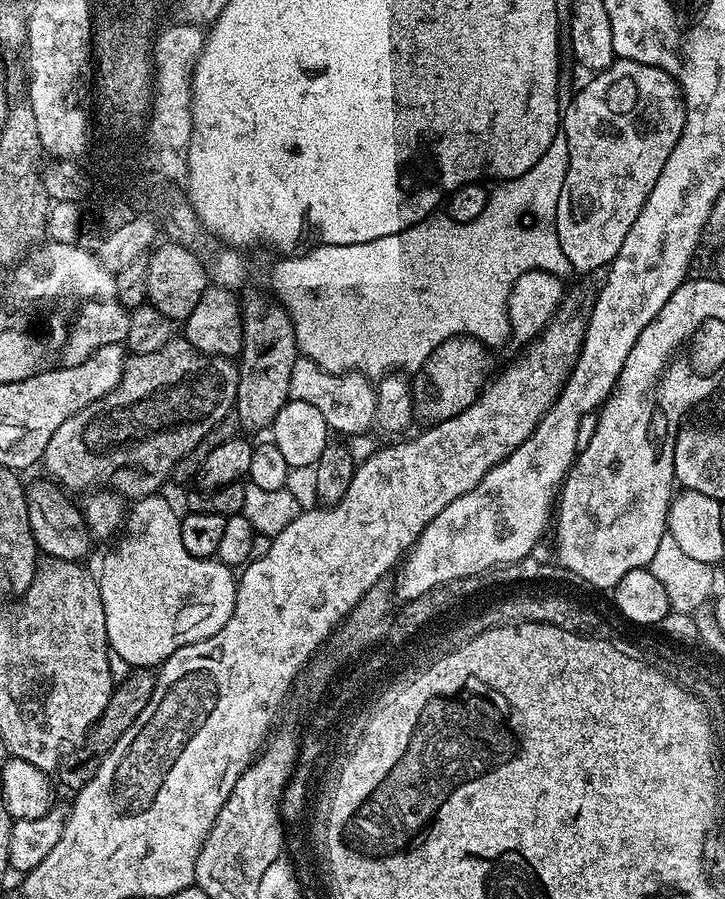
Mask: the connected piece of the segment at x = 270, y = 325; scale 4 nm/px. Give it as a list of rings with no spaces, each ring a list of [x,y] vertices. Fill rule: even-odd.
[[[248,288],[240,298],[243,338],[238,358],[240,376],[234,405],[245,423],[264,427],[271,425],[282,406],[288,403],[292,368],[300,357],[296,347],[296,332],[287,309],[274,301],[269,293],[266,294]]]

